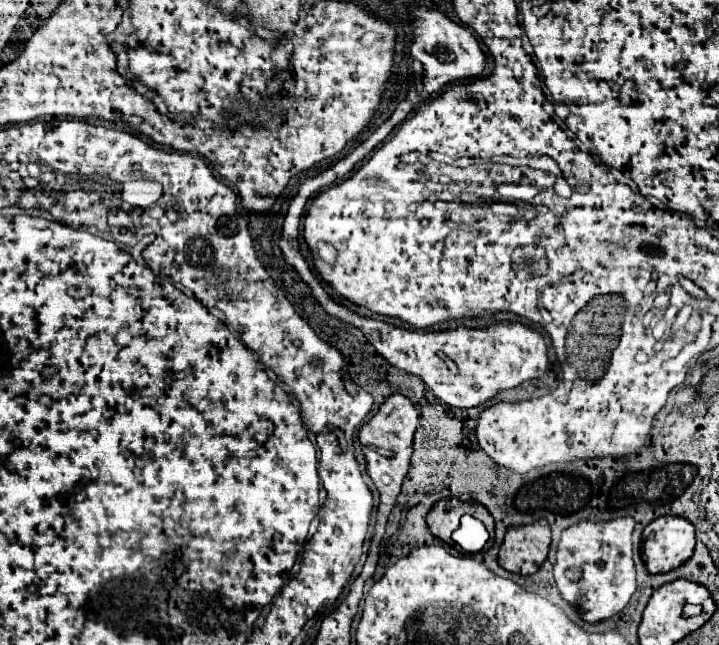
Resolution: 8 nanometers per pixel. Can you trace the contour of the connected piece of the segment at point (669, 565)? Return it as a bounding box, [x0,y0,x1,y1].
[642,516,694,574]

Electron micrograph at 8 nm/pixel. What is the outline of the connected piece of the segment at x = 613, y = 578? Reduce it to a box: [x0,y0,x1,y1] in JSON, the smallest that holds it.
[554,518,636,624]

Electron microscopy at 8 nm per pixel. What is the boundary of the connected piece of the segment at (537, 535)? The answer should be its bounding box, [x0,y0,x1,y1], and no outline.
[498,522,550,576]

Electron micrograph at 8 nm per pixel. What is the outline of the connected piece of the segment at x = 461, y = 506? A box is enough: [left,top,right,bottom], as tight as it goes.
[426,498,494,546]

